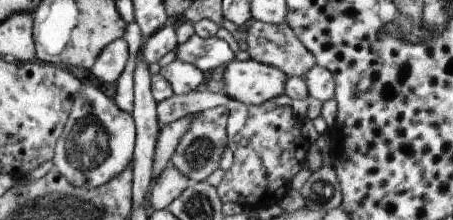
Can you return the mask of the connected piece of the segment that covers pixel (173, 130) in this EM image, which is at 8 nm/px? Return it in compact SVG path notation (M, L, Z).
M187 113L180 119L163 125L158 130L158 136L154 145L154 154L150 169L152 183L154 179L163 171L163 168L169 165L170 157L175 151L180 137L187 131L190 123L197 113Z

